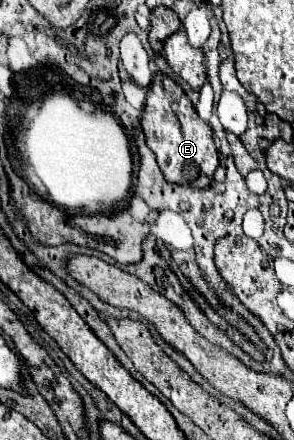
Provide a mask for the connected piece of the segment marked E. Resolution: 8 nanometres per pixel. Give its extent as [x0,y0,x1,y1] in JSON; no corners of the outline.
[141,74,219,190]

